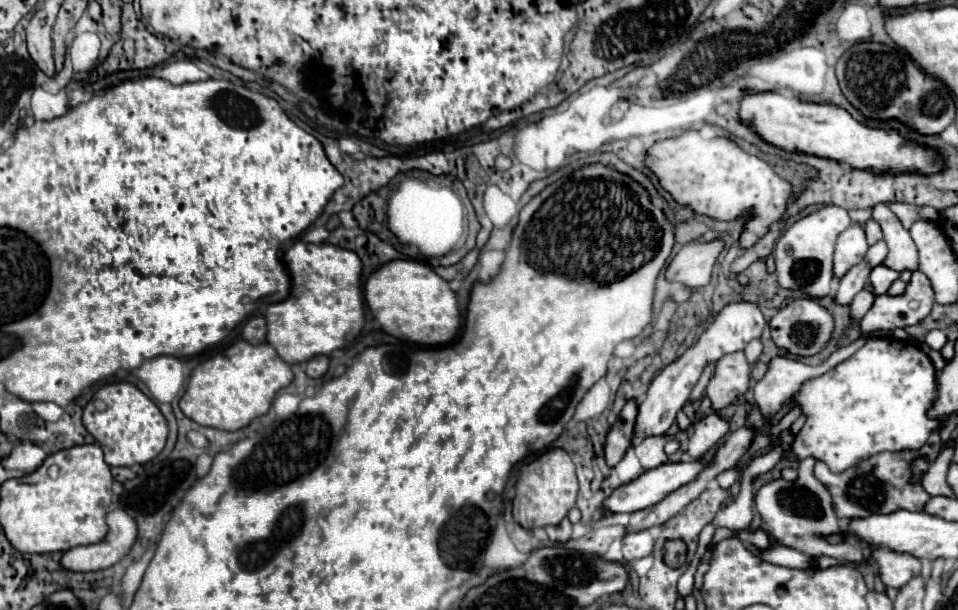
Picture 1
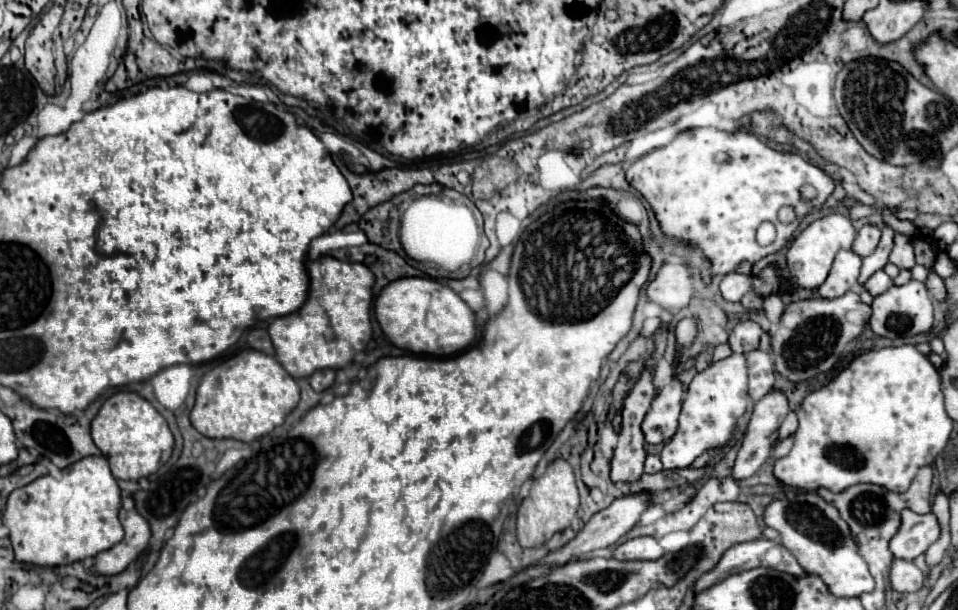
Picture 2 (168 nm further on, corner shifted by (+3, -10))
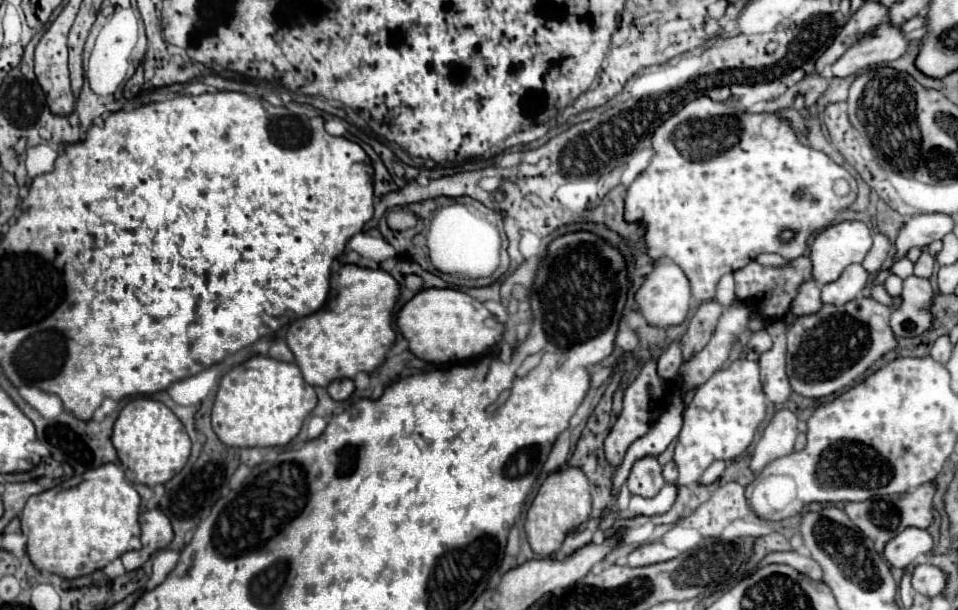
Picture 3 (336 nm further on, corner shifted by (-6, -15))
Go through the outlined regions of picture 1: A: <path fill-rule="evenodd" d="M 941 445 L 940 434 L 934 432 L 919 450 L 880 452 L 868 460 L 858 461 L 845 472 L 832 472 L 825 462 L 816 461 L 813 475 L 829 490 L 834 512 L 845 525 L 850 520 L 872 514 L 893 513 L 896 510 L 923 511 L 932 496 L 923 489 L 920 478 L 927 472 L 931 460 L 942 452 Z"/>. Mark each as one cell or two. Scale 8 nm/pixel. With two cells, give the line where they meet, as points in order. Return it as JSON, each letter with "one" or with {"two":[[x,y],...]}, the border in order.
{"A":{"two":[[930,460],[921,456],[912,463],[911,477],[919,481]]}}

